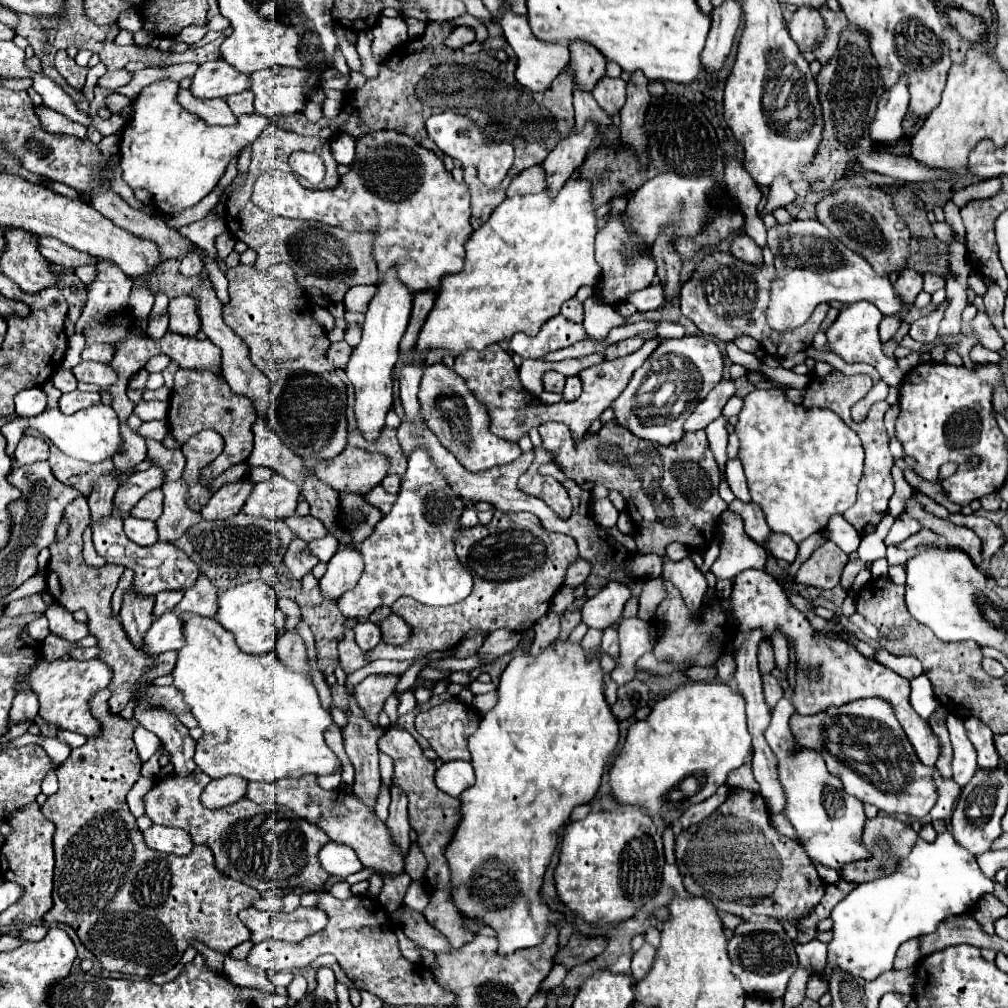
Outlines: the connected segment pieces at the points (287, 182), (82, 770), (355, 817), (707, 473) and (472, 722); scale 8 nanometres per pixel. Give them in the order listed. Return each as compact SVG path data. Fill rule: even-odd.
M380 130L380 132L372 132L368 136L364 136L362 140L356 140L356 160L352 164L352 172L346 174L342 178L342 182L338 184L338 188L334 190L308 190L308 188L300 188L298 182L292 182L292 174L290 172L282 172L282 170L272 170L272 172L266 172L262 174L256 184L254 184L254 192L252 192L252 202L260 208L264 208L266 212L270 214L278 214L278 216L286 216L286 218L296 218L296 220L316 220L316 222L322 222L322 224L330 224L330 226L336 226L336 228L344 228L344 230L356 230L356 232L364 232L364 230L378 230L380 236L376 236L376 242L374 242L374 248L372 248L372 254L378 262L378 270L380 274L386 272L386 268L390 268L392 264L398 266L398 278L408 286L408 290L412 292L420 292L420 290L436 290L440 286L440 280L442 276L446 274L452 274L452 272L460 272L462 266L464 266L464 256L466 256L466 248L464 244L468 242L468 236L472 234L472 226L470 226L470 192L468 192L468 186L464 182L456 182L452 178L450 172L446 172L442 160L426 150L424 146L416 144L412 138L404 136L404 134L398 134L398 132L392 132L392 130Z
M102 690L92 698L92 714L100 720L102 734L70 752L68 760L56 770L60 782L58 792L48 796L42 806L42 814L56 824L54 906L50 912L46 912L44 920L70 924L82 944L100 960L106 970L132 976L156 976L176 966L192 940L220 952L228 952L234 946L250 940L250 932L240 922L238 912L242 908L250 908L262 896L254 888L224 876L224 872L216 868L212 850L208 846L196 846L188 856L172 856L152 852L152 848L144 844L136 818L130 814L126 804L126 794L140 778L142 768L136 744L132 740L136 724L108 712L108 700L108 690Z
M304 776L296 780L296 788L274 788L274 782L250 782L246 798L258 804L278 802L288 806L304 820L322 828L330 836L330 840L354 848L364 868L372 868L380 876L398 876L404 872L404 856L400 848L394 844L388 826L382 820L378 820L368 808L364 808L364 804L360 804L360 800L354 794L346 794L342 790L322 790L316 782L316 776Z
M616 420L606 422L600 428L600 432L586 434L580 440L572 440L568 426L560 424L560 422L542 424L538 428L538 432L540 432L542 444L534 446L534 462L530 468L536 470L540 464L554 462L564 472L564 476L568 476L570 480L574 480L580 486L584 486L584 482L586 482L588 486L604 484L608 490L618 490L624 496L628 512L632 516L632 524L636 526L634 538L636 538L636 546L638 546L640 554L666 556L666 546L670 542L684 542L686 546L690 546L694 550L702 550L704 546L708 548L710 542L714 540L714 534L716 534L716 528L720 522L720 514L728 508L728 504L718 496L720 470L718 470L718 464L714 460L714 454L710 450L704 430L690 432L678 444L672 444L670 454L658 454L656 444L640 440L638 436L628 432L628 428L616 424Z
M458 698L446 700L442 704L432 706L426 712L420 712L416 716L416 730L430 742L430 748L442 758L444 762L450 760L470 760L470 752L466 748L466 738L470 732L474 732L480 724L480 714L472 708L462 704Z

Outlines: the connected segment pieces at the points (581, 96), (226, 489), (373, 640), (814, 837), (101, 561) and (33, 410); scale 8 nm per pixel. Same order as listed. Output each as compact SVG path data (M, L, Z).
M578 84L574 86L574 108L576 108L576 128L582 128L586 120L594 120L596 124L600 124L600 134L604 134L606 128L612 124L610 116L596 104L594 96L578 88Z
M242 478L238 482L224 484L218 488L208 504L200 510L204 520L226 520L242 510L242 506L248 500L248 494L252 492L254 482L250 478Z
M372 622L357 623L353 631L356 643L364 652L374 648L382 639L379 626Z
M782 698L772 710L772 722L764 732L766 742L778 758L780 784L786 796L786 806L782 814L794 826L800 844L810 860L816 860L822 866L838 872L844 868L844 864L852 864L856 860L870 860L872 854L860 842L866 824L862 802L856 800L856 796L844 792L844 784L840 784L838 776L832 776L828 772L824 758L820 758L820 752L816 752L814 748L796 746L796 738L790 730L792 712L796 712L796 708L792 706L790 698Z
M92 526L86 528L86 532L83 533L83 540L82 556L86 564L96 568L102 567L106 563L106 560L104 557L100 557L94 548L92 541Z
M30 388L20 392L16 398L16 414L18 416L38 416L46 410L46 392L42 388Z

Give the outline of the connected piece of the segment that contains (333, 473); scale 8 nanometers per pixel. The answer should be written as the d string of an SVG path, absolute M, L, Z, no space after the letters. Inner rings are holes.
M346 446L336 458L316 462L314 472L338 492L366 494L388 474L388 458L378 452L374 454L356 446Z

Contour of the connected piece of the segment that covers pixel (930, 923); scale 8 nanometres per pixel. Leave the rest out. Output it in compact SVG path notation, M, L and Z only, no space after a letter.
M950 832L938 834L932 844L918 838L896 872L858 884L834 906L830 916L834 920L834 938L828 944L828 966L822 974L810 976L806 996L820 1000L828 990L830 970L836 966L864 980L874 980L882 972L892 970L896 950L902 942L934 932L942 920L968 912L984 894L992 892L994 882L980 872L976 858L960 848Z

